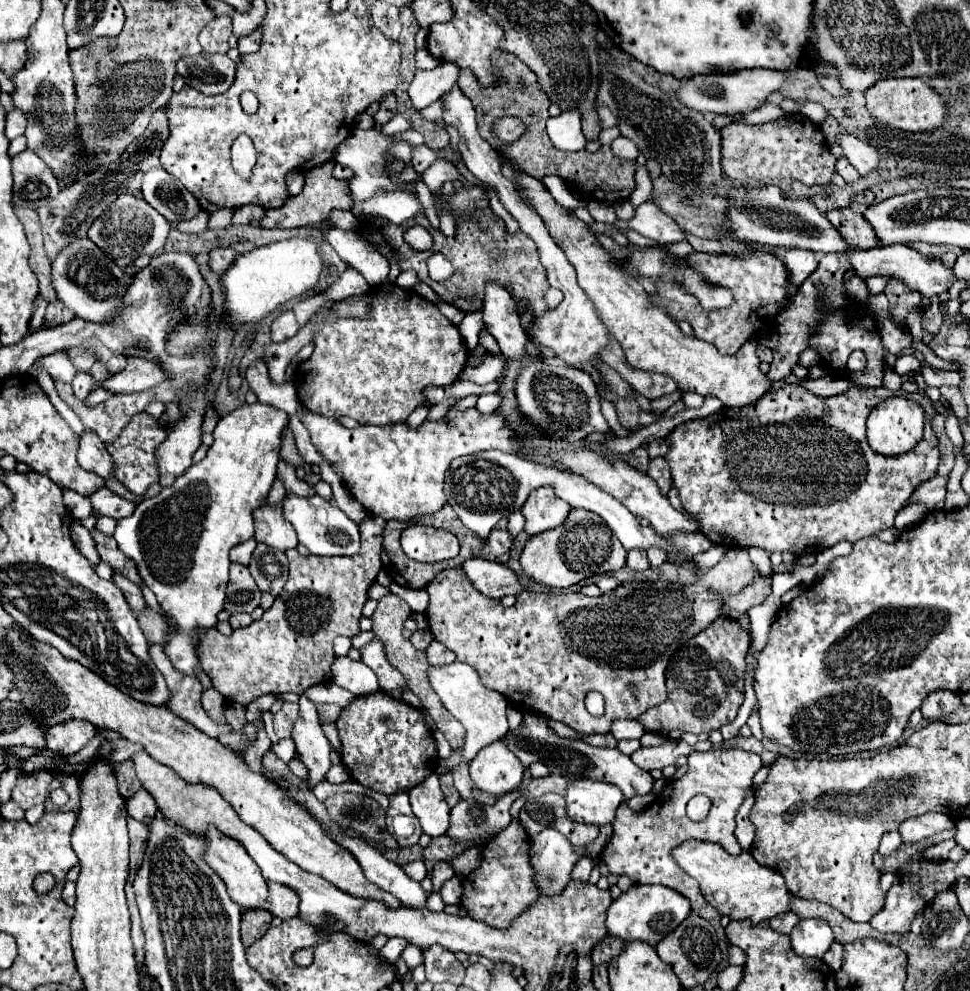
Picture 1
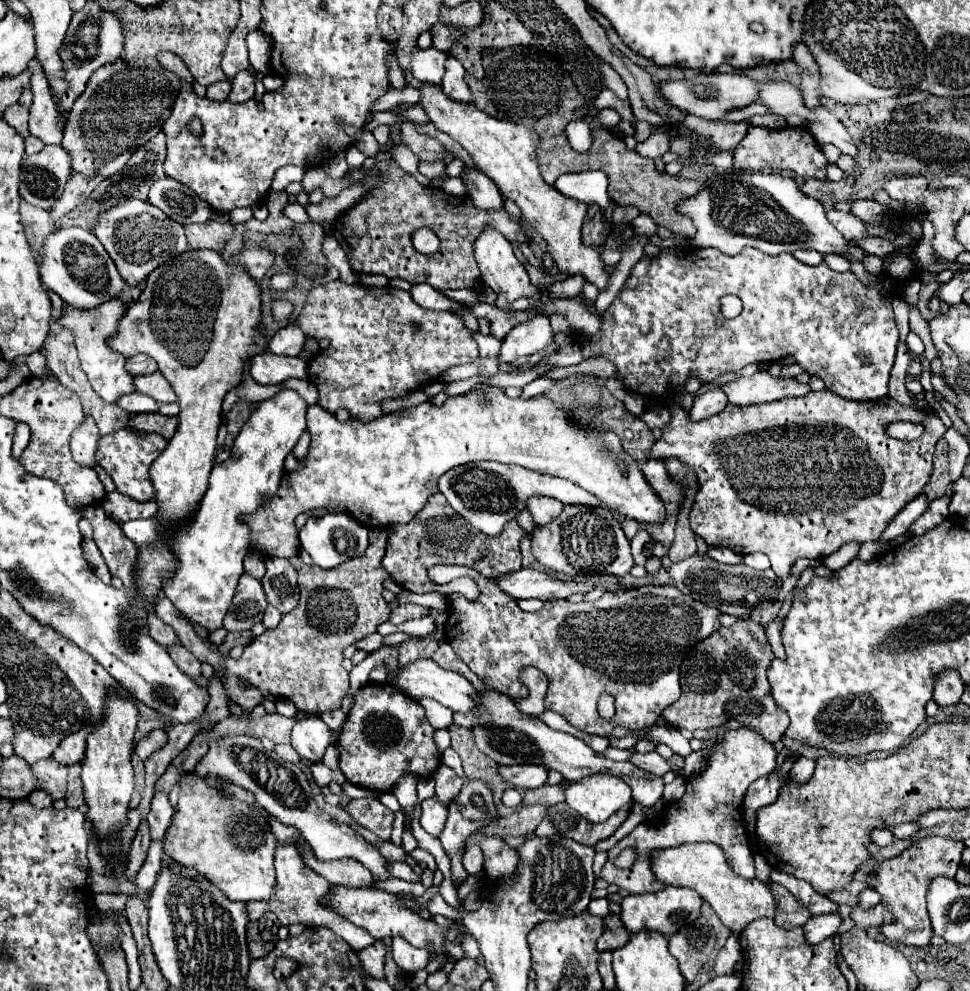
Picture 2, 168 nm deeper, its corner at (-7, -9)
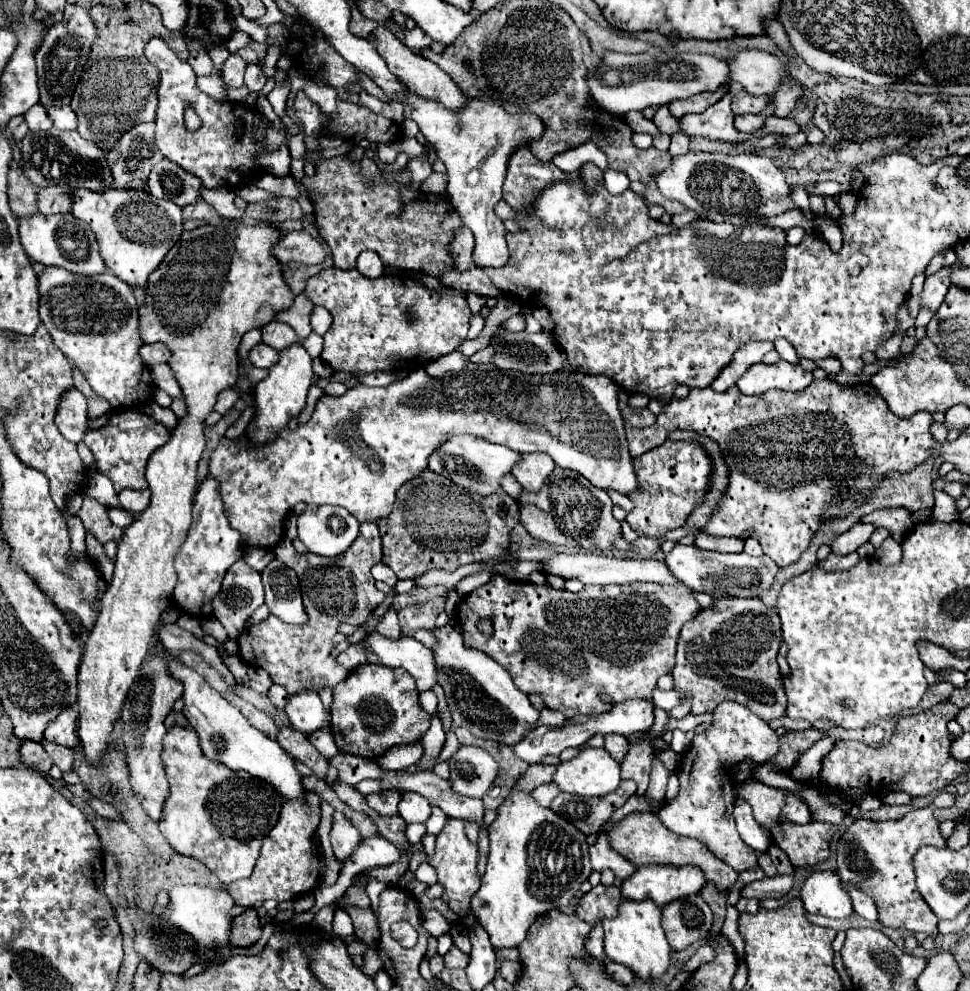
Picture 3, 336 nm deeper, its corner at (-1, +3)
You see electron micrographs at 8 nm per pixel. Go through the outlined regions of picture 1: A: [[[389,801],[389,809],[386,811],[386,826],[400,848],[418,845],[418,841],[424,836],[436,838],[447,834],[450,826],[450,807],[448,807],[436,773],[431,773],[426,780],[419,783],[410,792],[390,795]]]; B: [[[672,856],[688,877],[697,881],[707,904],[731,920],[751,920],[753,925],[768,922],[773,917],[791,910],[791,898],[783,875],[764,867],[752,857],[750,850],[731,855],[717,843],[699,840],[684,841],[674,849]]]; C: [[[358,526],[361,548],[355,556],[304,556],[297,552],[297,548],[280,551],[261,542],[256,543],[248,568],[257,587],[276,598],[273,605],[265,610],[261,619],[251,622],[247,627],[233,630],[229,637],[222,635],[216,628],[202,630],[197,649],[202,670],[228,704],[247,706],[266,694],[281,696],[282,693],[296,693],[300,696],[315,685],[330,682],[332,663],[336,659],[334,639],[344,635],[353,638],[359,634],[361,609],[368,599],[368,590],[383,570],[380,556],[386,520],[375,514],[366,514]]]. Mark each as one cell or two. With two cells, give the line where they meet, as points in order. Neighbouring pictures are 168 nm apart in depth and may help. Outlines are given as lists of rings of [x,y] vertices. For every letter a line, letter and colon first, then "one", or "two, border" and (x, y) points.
A: two, border (408, 792), (410, 809), (420, 824), (423, 836)
B: one
C: two, border (284, 551), (287, 560), (287, 577), (276, 597)

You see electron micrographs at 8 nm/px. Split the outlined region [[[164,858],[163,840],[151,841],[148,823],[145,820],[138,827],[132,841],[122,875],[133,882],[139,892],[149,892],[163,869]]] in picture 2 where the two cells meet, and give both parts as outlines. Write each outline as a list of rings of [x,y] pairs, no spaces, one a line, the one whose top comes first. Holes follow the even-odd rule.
[[[143,821],[138,827],[134,841],[132,841],[131,848],[126,856],[125,871],[122,875],[127,880],[133,882],[136,875],[140,872],[151,844],[151,836],[149,834],[149,827],[147,821]]]
[[[163,840],[151,841],[146,861],[136,875],[136,879],[133,880],[133,884],[139,892],[151,891],[159,872],[163,869],[164,858]]]

